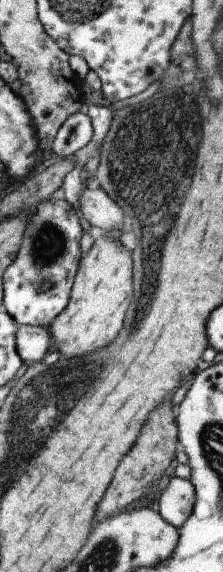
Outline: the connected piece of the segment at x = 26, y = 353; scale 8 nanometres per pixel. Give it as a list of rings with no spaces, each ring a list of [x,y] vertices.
[[[18,325],[16,348],[20,358],[29,365],[41,362],[49,353],[53,343],[50,332],[41,326]]]

